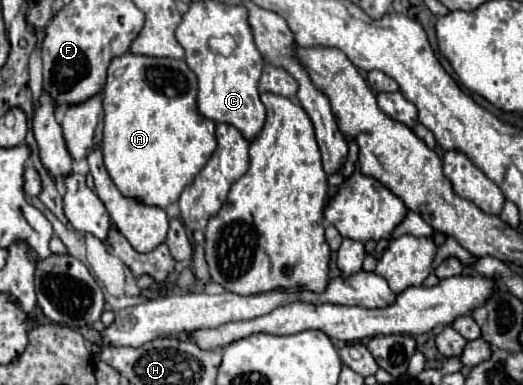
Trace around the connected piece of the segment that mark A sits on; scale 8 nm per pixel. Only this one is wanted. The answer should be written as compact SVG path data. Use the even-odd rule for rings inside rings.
M127 52L115 58L107 70L107 84L103 90L104 128L103 162L115 186L125 198L131 198L145 206L167 208L177 202L183 188L191 184L197 172L207 164L211 152L217 148L215 122L201 116L195 108L197 76L185 64L185 60L151 58Z

